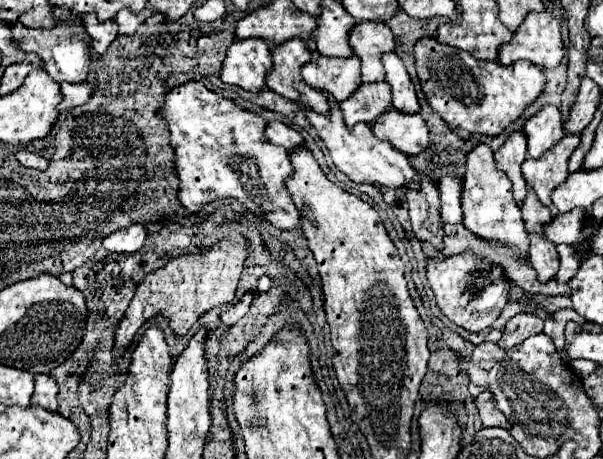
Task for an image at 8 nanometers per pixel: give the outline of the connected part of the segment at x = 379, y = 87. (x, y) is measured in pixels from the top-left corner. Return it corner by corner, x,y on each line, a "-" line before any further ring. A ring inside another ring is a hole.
386,81
372,85
364,83
352,97
348,97
348,101
340,103
340,111
348,127
354,127
356,123
370,125
388,109
392,109
392,95

